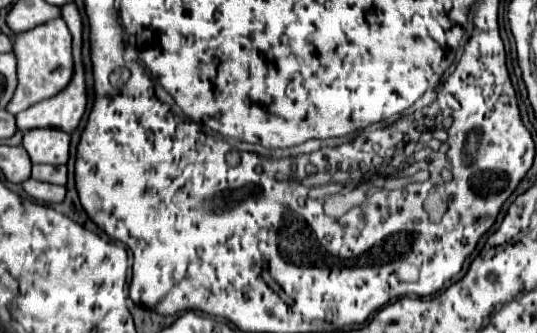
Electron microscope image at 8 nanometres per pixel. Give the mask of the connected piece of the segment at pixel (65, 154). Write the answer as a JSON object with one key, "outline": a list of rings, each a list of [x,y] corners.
{"outline":[[[31,129],[23,137],[23,147],[33,163],[65,165],[69,161],[71,135],[61,129]]]}

